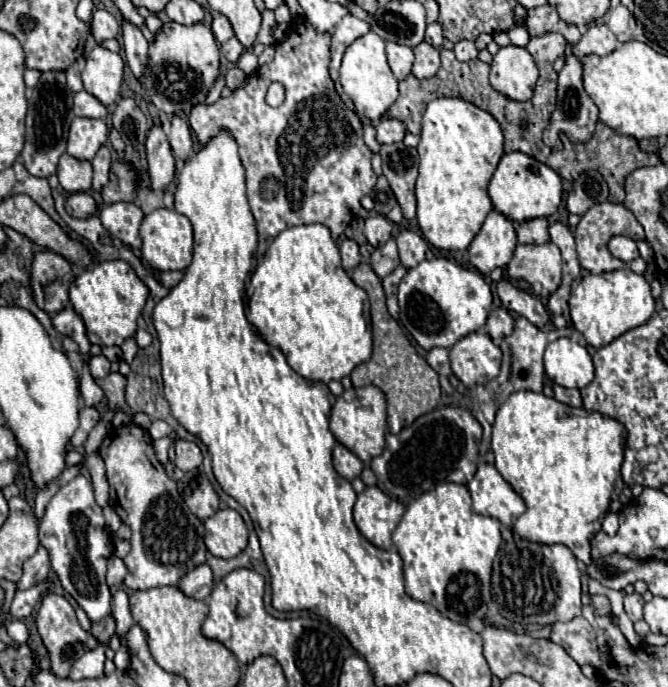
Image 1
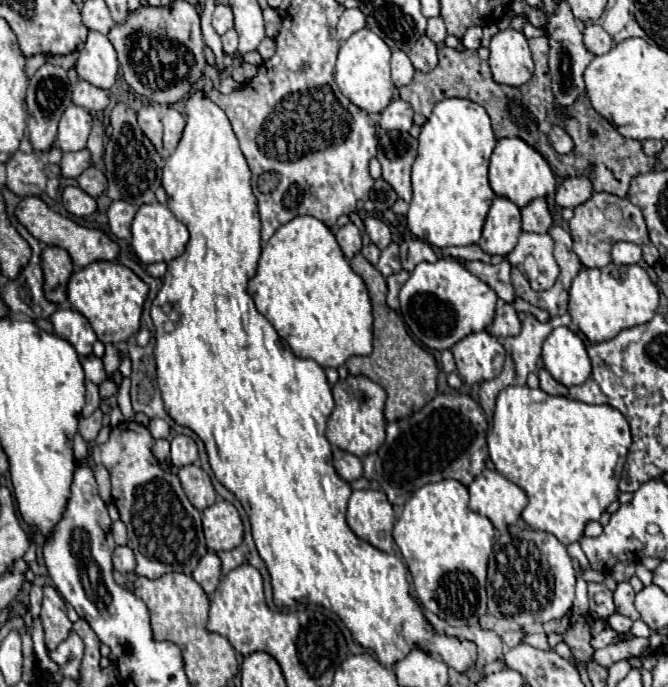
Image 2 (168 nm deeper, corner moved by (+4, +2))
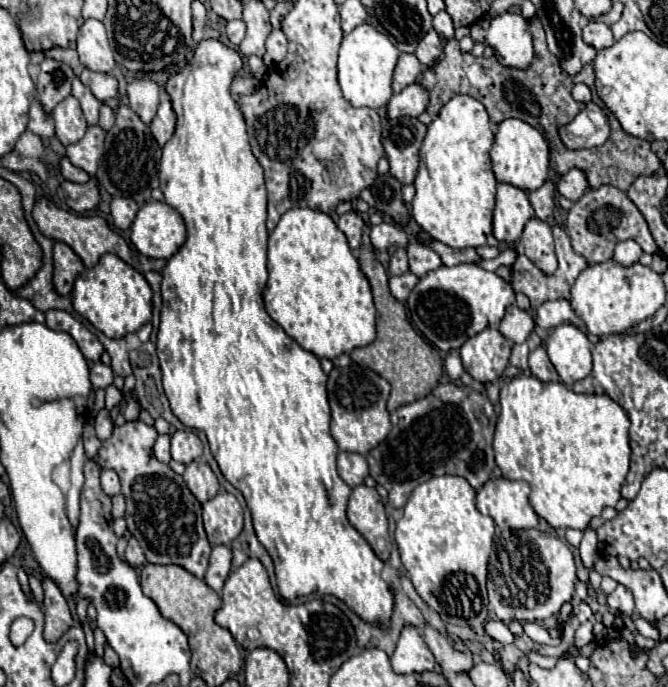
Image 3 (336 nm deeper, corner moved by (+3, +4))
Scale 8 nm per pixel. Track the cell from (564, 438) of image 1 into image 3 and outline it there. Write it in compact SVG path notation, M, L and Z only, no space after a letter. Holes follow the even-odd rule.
M522 375L502 387L499 404L502 411L496 421L493 439L496 465L506 479L522 479L532 487L530 503L544 521L554 529L572 527L584 531L590 519L600 515L604 507L616 507L630 463L630 419L616 401L608 395L574 393L560 381L544 383L532 375Z

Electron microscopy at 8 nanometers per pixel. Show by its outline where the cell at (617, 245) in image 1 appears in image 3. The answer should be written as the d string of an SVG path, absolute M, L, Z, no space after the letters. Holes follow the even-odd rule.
M628 239L628 241L622 241L622 243L618 243L616 245L616 249L614 249L614 259L620 263L620 265L634 265L640 257L642 257L642 247L636 243L636 241L632 241L632 239Z

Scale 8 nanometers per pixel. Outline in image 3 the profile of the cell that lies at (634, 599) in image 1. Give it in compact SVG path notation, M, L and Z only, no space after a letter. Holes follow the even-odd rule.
M618 585L610 595L608 595L608 607L612 611L622 611L626 615L632 615L634 613L634 599L632 599L632 593L630 589L626 589L624 585Z

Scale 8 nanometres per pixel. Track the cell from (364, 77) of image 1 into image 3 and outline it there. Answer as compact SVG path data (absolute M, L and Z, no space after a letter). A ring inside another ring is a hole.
M358 25L354 31L346 33L340 45L337 62L337 78L344 93L344 99L354 107L384 107L392 97L392 73L396 67L400 51L390 43L390 39L376 31L372 25Z

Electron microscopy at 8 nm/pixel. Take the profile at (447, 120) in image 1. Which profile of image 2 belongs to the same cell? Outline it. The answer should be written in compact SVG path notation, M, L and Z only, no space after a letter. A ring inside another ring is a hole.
M443 99L433 107L427 123L419 133L419 149L417 149L419 155L415 159L413 175L411 175L413 199L407 213L407 227L417 239L429 241L433 247L441 247L441 249L473 245L479 241L487 211L495 199L495 193L487 181L489 157L495 149L495 143L497 139L493 135L489 115L481 105L469 99Z

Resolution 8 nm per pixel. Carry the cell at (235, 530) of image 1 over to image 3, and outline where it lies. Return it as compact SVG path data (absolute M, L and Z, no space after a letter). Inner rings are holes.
M222 489L202 507L208 541L212 545L230 545L242 531L242 505L238 503L238 499Z

